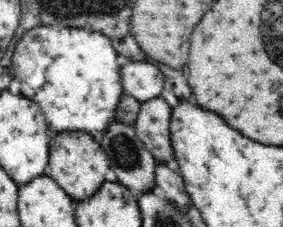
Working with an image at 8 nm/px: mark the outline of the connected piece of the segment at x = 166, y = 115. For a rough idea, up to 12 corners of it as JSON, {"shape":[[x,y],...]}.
{"shape":[[142,102],[134,129],[155,160],[176,165],[172,108]]}

